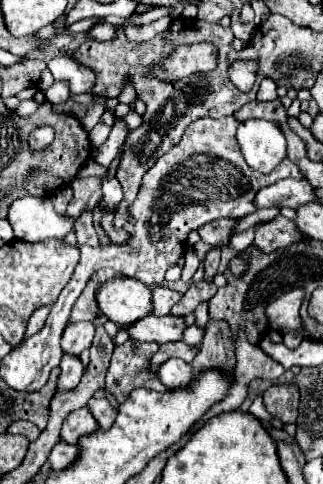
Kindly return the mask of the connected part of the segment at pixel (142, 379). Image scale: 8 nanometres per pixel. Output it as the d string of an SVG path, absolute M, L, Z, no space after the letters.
M120 345L114 349L108 373L106 389L116 397L118 403L128 399L128 393L136 387L148 387L154 391L168 391L168 387L158 379L150 369L150 359L156 353L158 345Z

